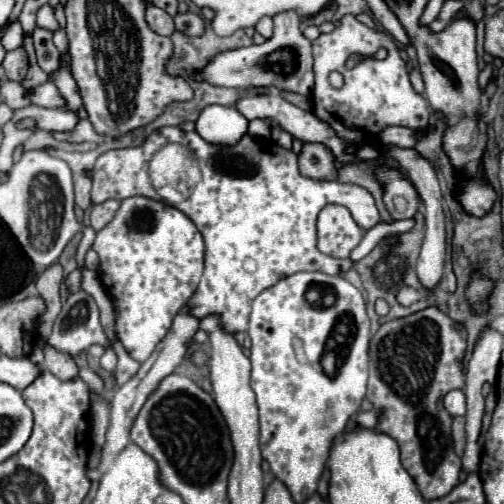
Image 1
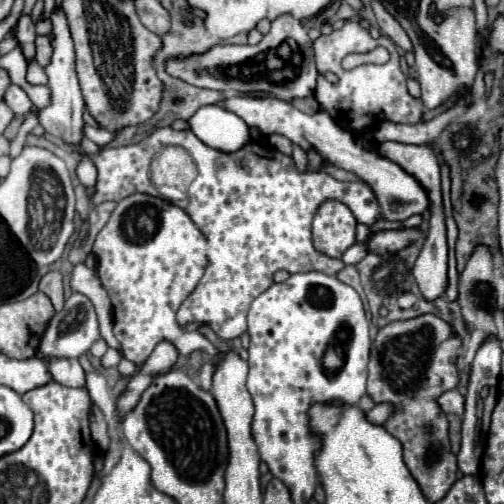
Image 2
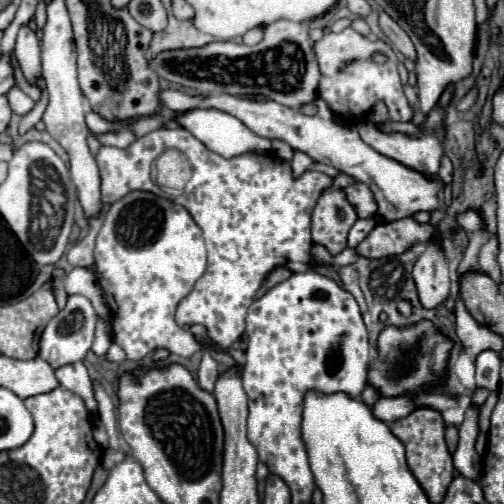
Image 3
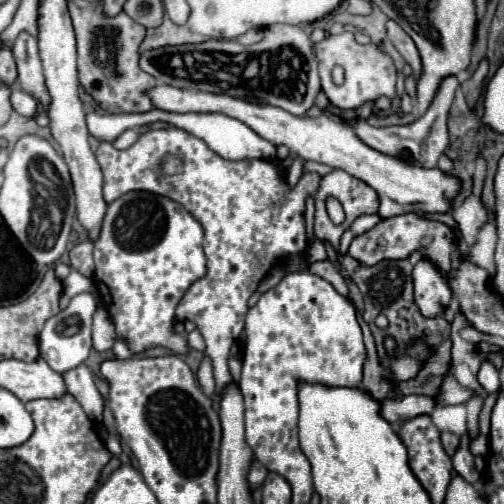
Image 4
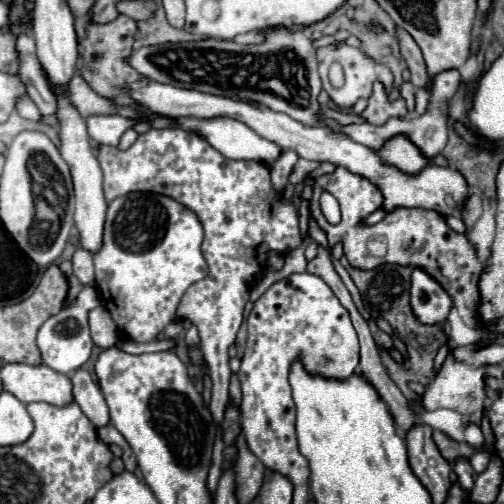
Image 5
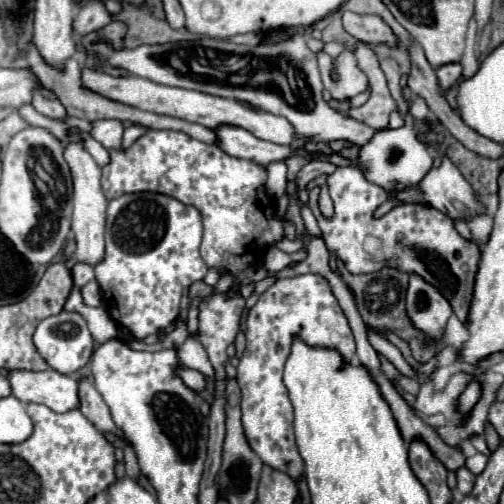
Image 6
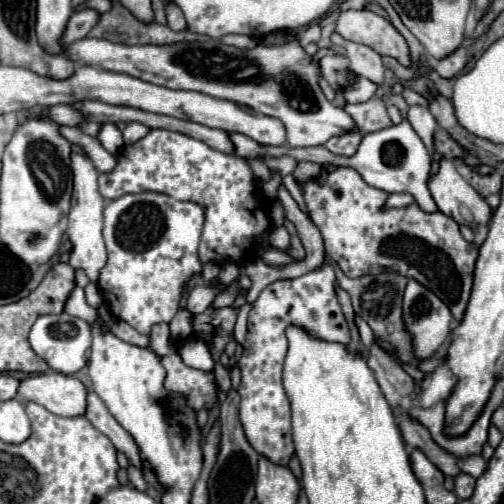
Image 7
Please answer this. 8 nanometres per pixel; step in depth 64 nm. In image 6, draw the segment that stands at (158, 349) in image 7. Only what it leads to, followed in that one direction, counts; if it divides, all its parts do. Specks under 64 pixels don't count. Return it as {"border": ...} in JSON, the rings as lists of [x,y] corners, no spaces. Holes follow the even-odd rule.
{"border":[[[180,368],[180,370],[178,370],[178,374],[180,374],[180,378],[184,380],[184,384],[186,384],[188,388],[196,390],[196,392],[200,392],[200,390],[206,386],[206,382],[204,382],[204,376],[202,376],[198,370]]]}

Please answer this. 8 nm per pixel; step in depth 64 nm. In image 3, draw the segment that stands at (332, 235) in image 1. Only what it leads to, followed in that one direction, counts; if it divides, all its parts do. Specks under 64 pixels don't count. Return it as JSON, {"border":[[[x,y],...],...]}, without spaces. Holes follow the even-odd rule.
{"border":[[[346,174],[336,176],[334,184],[320,196],[312,214],[312,242],[324,246],[332,256],[346,248],[348,228],[356,222],[356,210],[344,198],[344,186],[352,184]]]}

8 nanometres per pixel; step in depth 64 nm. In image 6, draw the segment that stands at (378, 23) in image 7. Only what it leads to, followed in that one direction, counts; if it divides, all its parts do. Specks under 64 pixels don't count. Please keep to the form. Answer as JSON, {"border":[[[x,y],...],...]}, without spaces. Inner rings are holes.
{"border":[[[344,12],[344,28],[354,38],[364,42],[396,44],[396,36],[388,28],[388,24],[378,16],[360,16],[354,12]]]}

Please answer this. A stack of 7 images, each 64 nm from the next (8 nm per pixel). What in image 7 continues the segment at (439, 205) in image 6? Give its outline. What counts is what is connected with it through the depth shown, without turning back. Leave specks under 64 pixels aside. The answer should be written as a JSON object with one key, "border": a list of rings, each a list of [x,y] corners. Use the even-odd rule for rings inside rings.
{"border":[[[440,160],[440,170],[428,178],[428,188],[438,210],[458,224],[472,228],[490,222],[492,210],[488,202],[456,172],[452,160]]]}

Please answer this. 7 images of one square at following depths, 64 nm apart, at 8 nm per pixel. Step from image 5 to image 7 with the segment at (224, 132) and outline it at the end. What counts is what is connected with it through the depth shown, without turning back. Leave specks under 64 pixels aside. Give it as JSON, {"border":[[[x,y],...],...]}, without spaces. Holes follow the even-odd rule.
{"border":[[[402,120],[402,124],[398,126],[388,126],[384,130],[378,132],[370,132],[362,138],[360,148],[356,152],[356,156],[336,156],[332,154],[328,148],[324,146],[314,146],[314,148],[290,148],[290,146],[268,146],[268,144],[260,144],[244,134],[228,134],[228,138],[232,140],[234,146],[234,156],[240,158],[266,158],[266,156],[292,156],[296,160],[308,160],[308,162],[318,162],[318,164],[332,164],[332,166],[350,166],[356,168],[358,174],[374,188],[380,188],[388,194],[392,192],[408,192],[414,196],[414,200],[418,202],[418,206],[424,212],[436,212],[436,204],[428,192],[428,176],[430,176],[430,154],[426,150],[426,146],[422,144],[420,136],[414,132],[414,128],[410,126],[408,120]]]}

